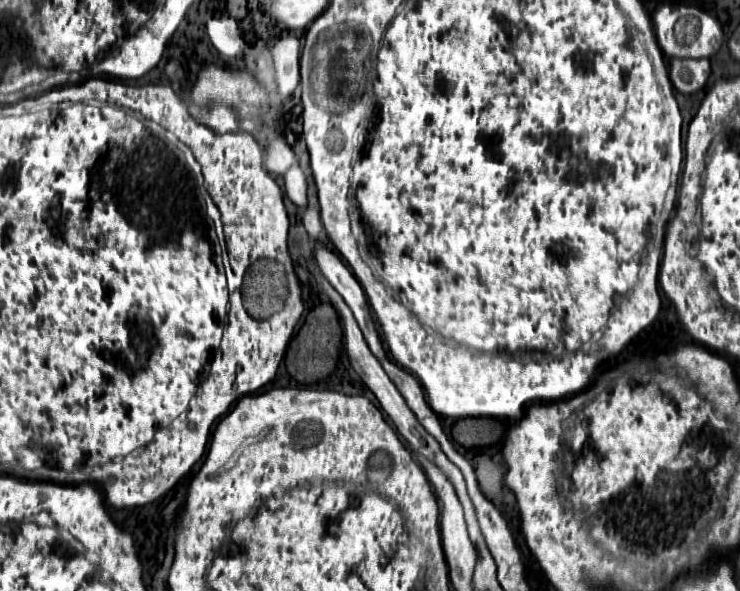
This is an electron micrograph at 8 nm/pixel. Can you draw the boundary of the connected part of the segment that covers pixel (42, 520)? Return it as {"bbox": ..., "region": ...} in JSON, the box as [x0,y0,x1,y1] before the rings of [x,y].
{"bbox":[31,511,56,527],"region":[[[46,511],[34,513],[31,517],[31,523],[36,523],[38,527],[56,527],[56,523],[54,523],[54,515],[52,515],[52,513],[46,513]]]}

